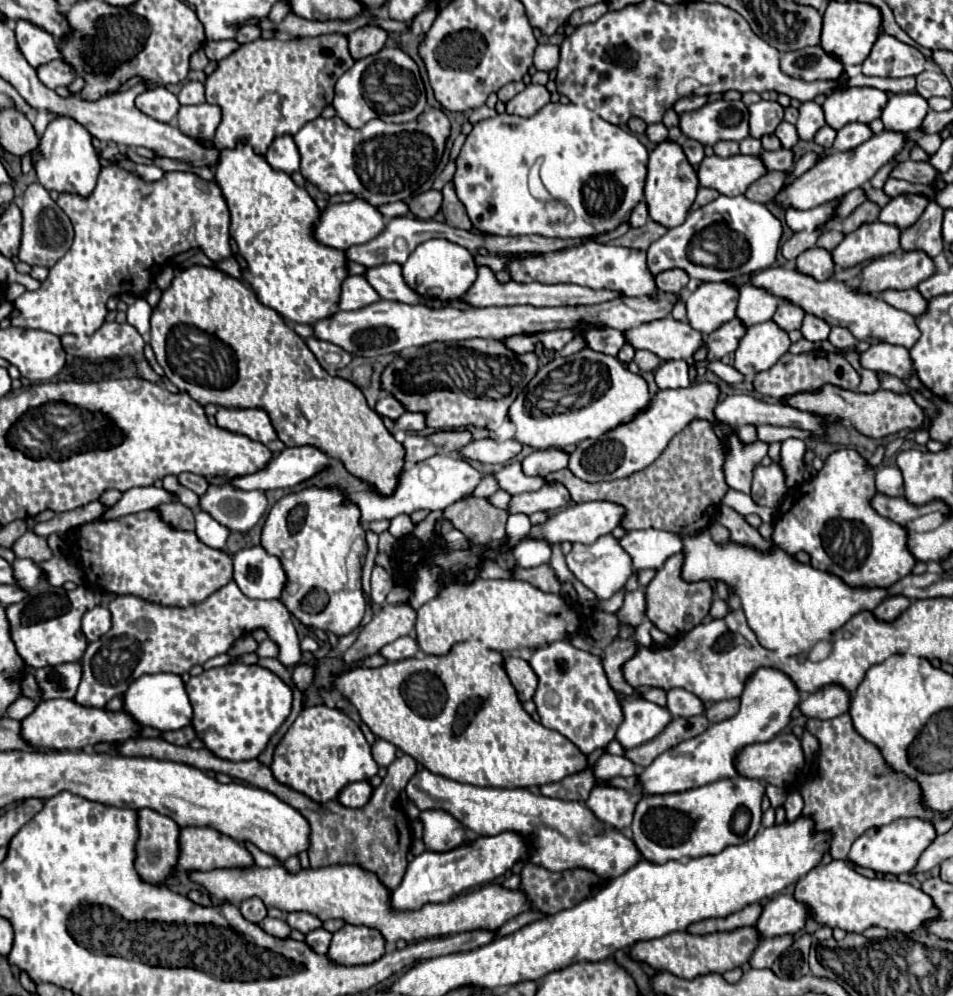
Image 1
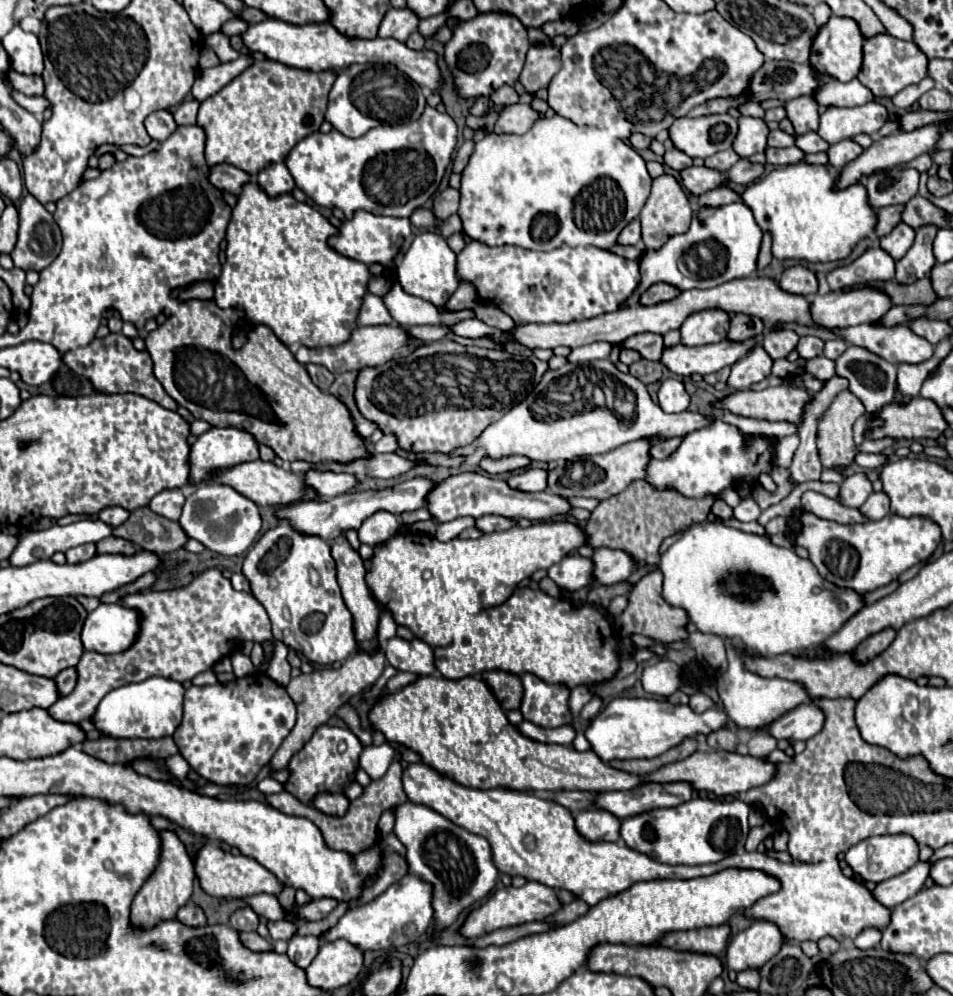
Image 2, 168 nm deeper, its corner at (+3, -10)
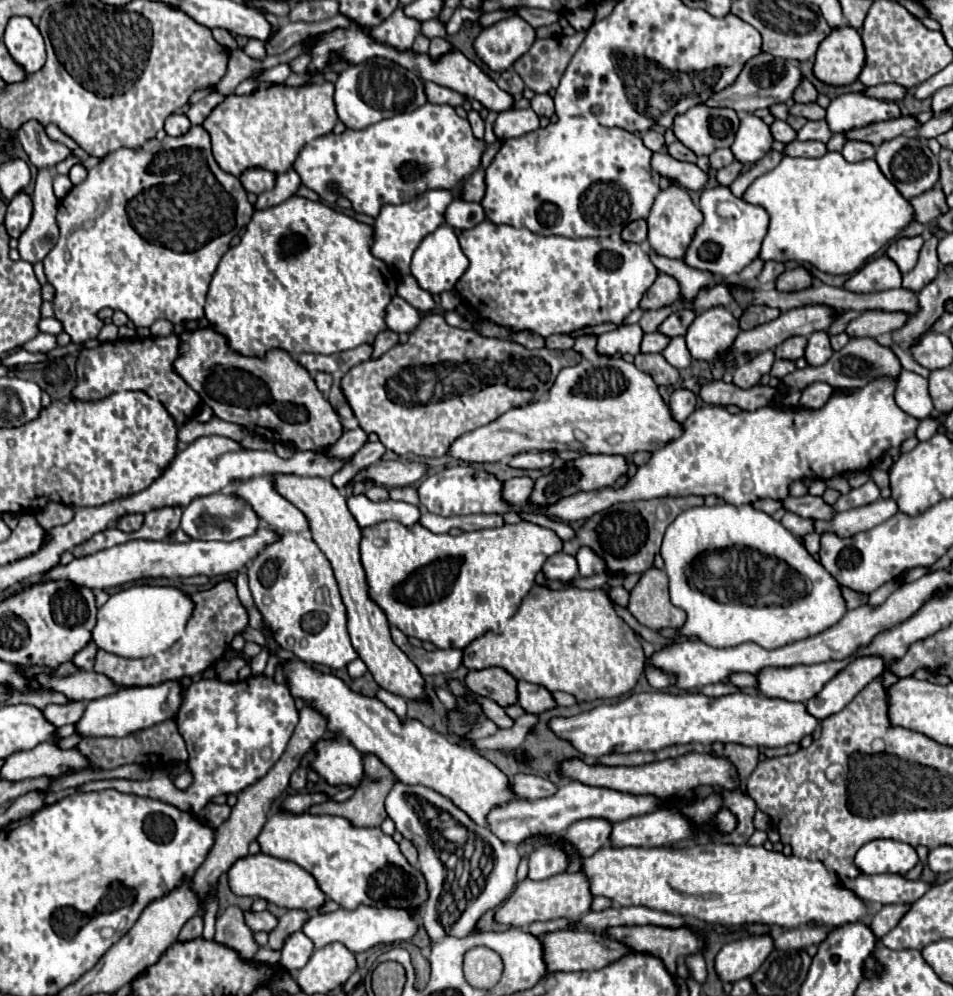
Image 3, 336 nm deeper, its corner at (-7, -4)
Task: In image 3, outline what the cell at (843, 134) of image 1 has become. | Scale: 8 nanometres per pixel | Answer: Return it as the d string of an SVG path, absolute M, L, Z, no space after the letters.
M846 141L842 155L846 161L862 161L862 159L872 159L876 153L876 147L864 141Z

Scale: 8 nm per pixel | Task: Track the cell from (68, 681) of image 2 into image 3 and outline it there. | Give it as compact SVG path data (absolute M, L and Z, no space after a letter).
M90 641L82 651L78 651L76 655L74 655L74 665L76 667L80 667L80 669L84 669L84 671L90 671L92 667L94 667L94 659L96 659L96 651L98 651L98 647L94 645L94 641Z

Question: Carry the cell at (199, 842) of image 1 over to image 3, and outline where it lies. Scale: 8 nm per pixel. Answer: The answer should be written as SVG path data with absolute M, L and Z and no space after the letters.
M264 853L238 859L230 867L228 879L230 879L230 887L236 895L262 897L278 907L284 907L284 909L302 909L302 911L312 913L312 911L318 911L326 903L326 895L322 893L322 889L318 889L314 875L306 873L300 865L296 865L292 861L274 859L274 857L264 855Z

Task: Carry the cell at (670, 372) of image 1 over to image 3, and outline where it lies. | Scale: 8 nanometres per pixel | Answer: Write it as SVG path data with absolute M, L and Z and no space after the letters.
M678 389L672 393L670 397L670 413L674 417L674 421L682 423L696 407L696 395L692 391L686 391L686 389Z

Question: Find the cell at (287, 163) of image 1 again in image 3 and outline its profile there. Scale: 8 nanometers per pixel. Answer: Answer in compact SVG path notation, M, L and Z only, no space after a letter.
M290 169L286 173L280 173L280 175L276 175L276 187L272 191L266 191L266 193L258 195L258 201L256 201L254 209L268 209L268 207L280 205L282 201L292 197L298 187L300 187L300 175L294 169Z

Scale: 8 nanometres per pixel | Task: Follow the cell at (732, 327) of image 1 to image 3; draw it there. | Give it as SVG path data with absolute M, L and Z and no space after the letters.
M752 305L740 317L740 329L754 329L754 327L764 325L768 321L774 321L778 315L780 315L778 309L764 307L764 305Z

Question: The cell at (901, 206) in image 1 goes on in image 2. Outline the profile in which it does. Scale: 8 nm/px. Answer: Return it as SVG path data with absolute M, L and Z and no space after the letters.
M898 223L888 235L880 239L880 247L888 251L894 259L900 259L910 249L912 243L914 243L914 229L908 227L906 223Z

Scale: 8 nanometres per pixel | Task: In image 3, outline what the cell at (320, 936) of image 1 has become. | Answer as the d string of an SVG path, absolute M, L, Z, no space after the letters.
M296 931L294 935L290 935L290 939L286 941L284 949L282 949L282 957L280 957L280 963L290 969L290 971L298 971L306 965L306 961L310 959L314 951L314 943L302 933L302 931Z

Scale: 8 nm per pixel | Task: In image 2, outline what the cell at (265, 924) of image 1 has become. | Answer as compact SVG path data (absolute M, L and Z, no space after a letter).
M252 931L252 933L240 933L240 939L252 951L272 951L274 949L274 943L264 939L264 937L260 937L256 931Z

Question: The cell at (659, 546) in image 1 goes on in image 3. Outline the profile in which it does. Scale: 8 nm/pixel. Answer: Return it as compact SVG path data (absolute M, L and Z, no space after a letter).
M582 547L576 553L576 561L578 561L578 575L580 577L592 577L592 575L606 573L604 561L592 549L588 549L588 547Z

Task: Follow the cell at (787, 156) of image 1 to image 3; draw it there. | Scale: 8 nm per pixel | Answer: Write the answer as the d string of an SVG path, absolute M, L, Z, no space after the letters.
M734 161L734 163L730 163L726 169L720 169L718 173L716 173L716 181L720 183L720 185L730 185L736 177L738 177L738 173L742 171L742 163L738 163L738 161Z

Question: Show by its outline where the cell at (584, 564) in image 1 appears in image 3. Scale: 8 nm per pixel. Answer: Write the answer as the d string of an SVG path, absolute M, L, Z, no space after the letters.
M560 551L560 553L554 553L546 559L546 563L542 565L542 573L546 575L546 579L570 581L578 575L578 565L572 555Z

